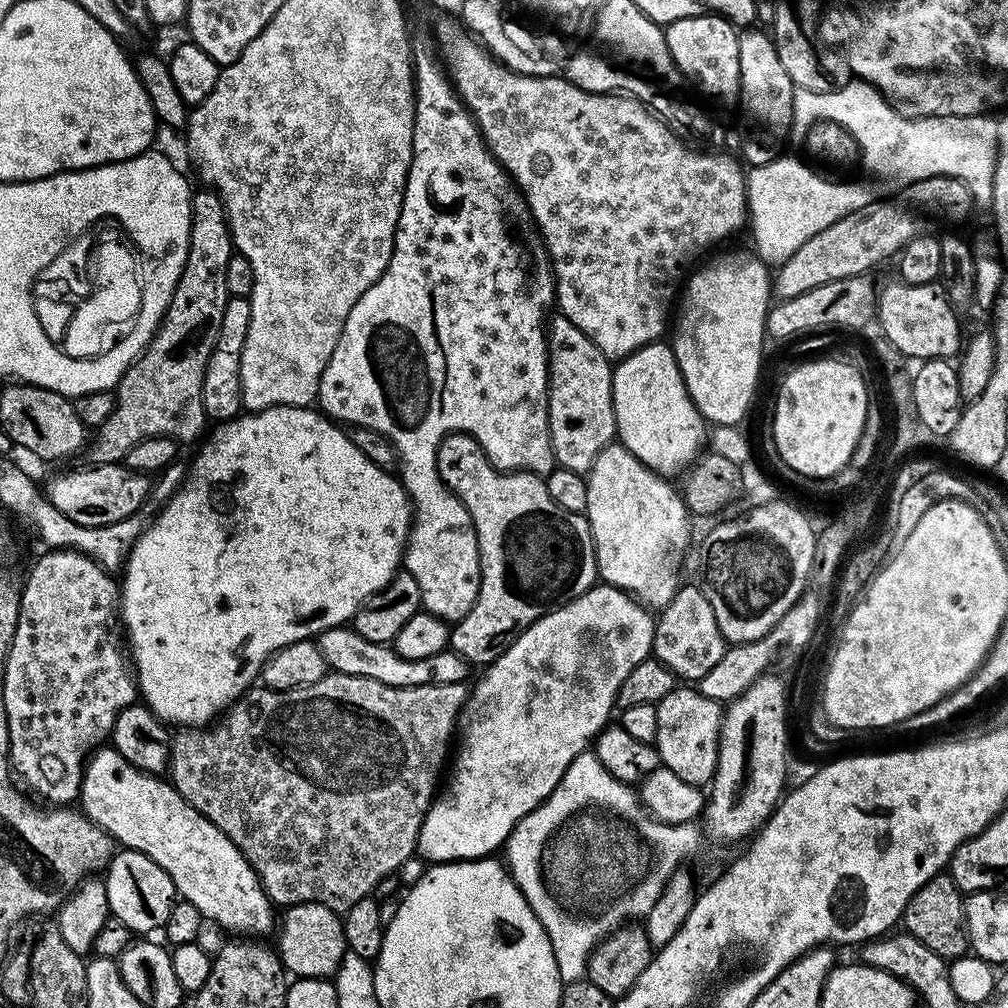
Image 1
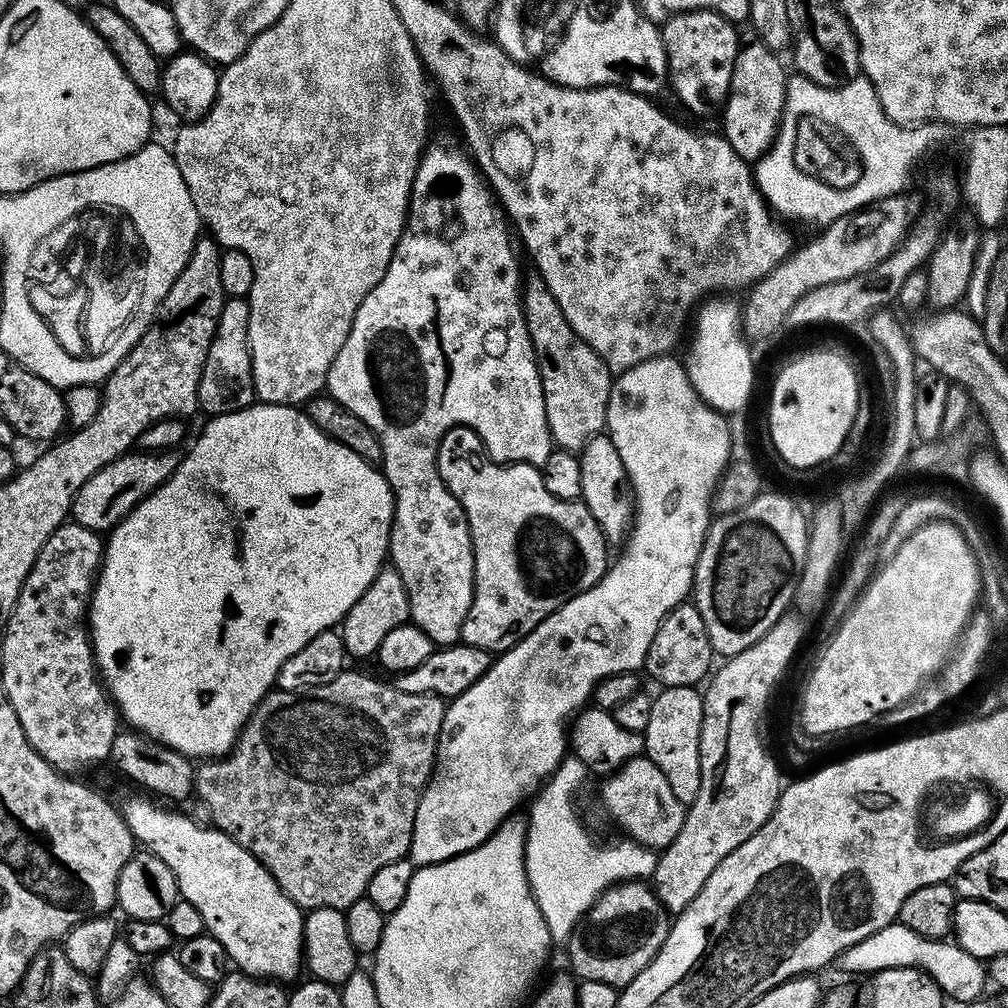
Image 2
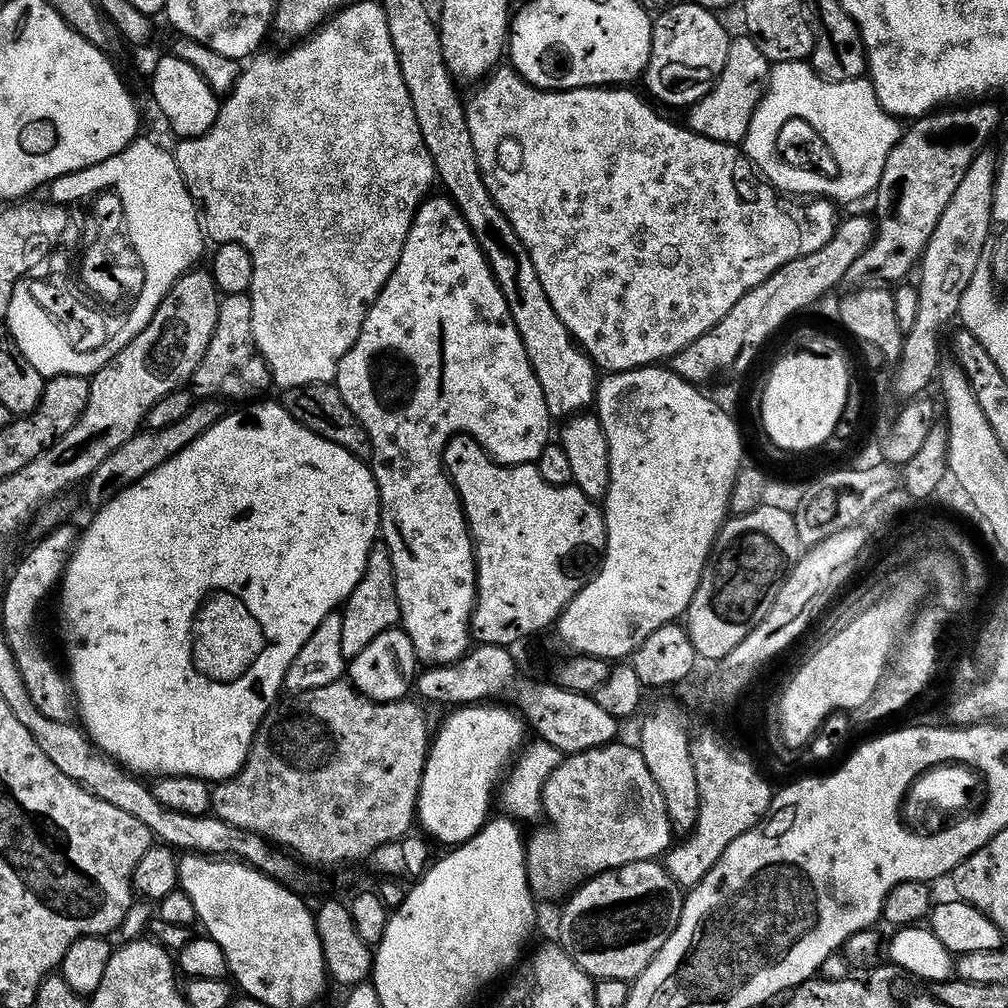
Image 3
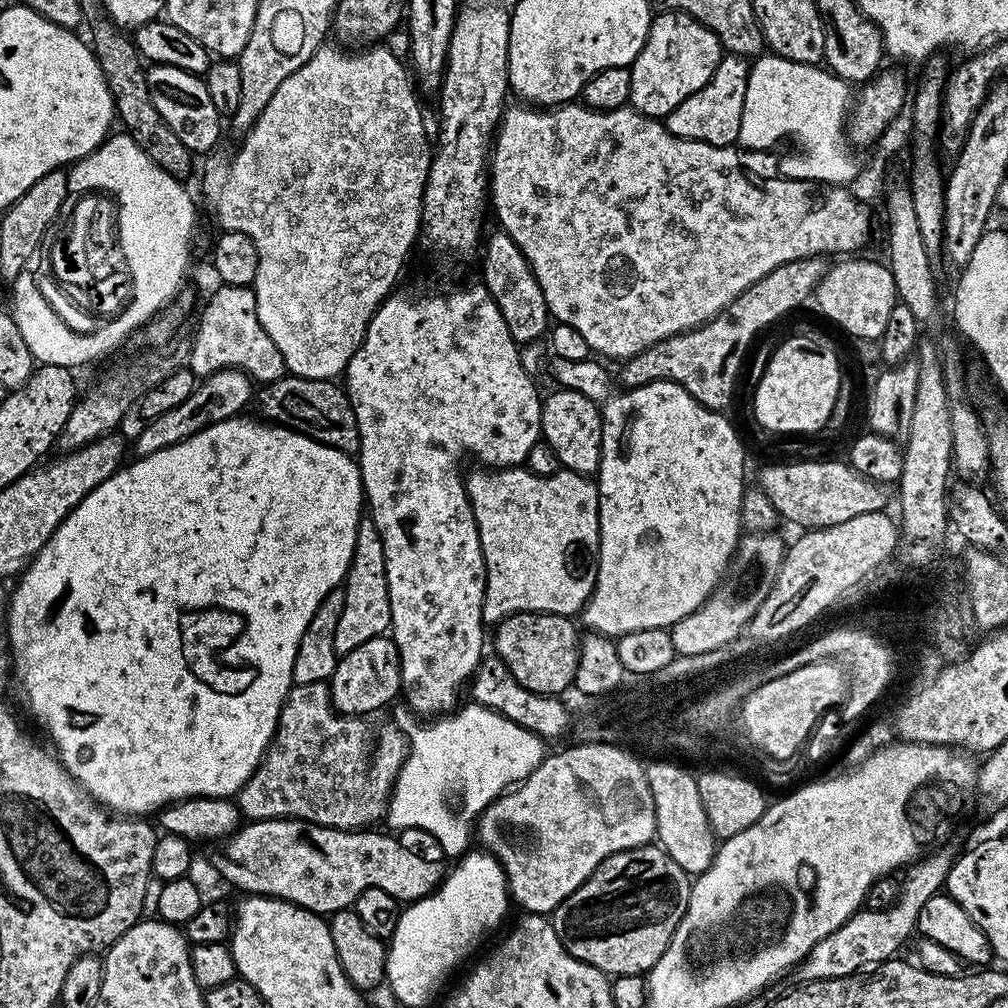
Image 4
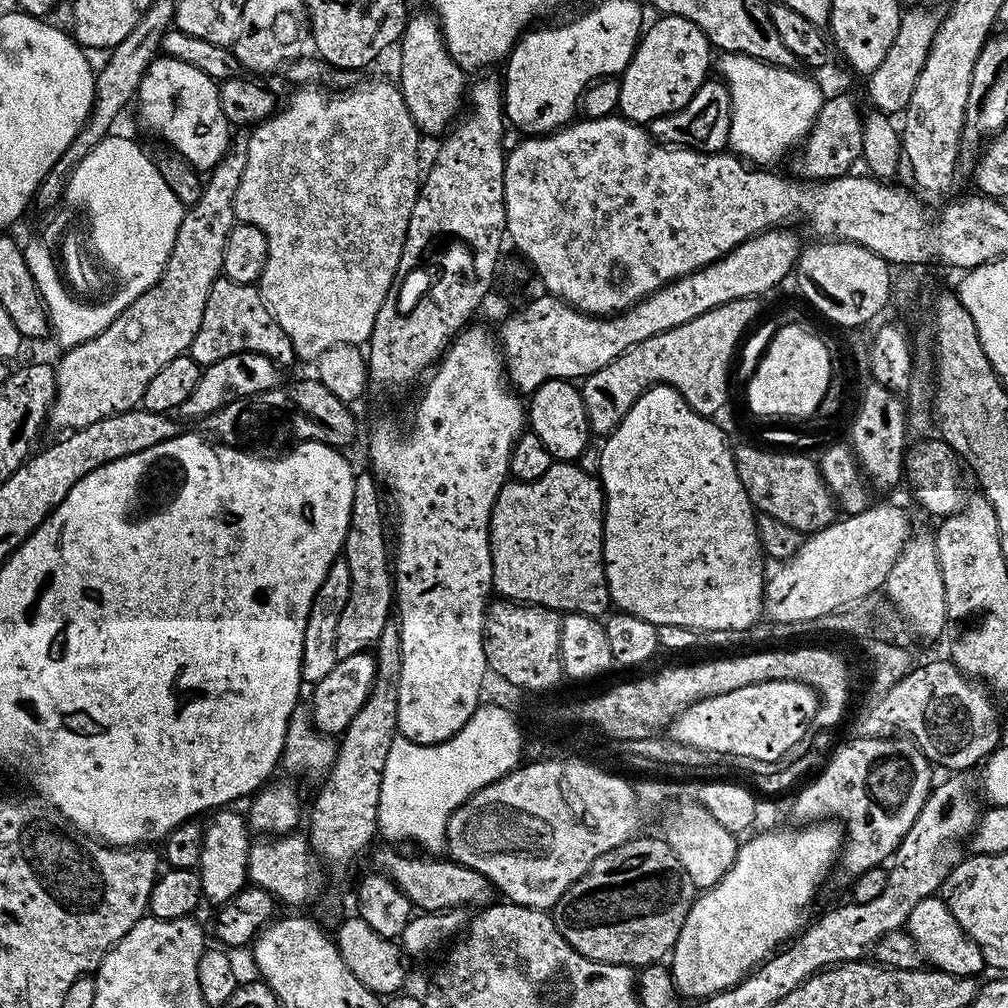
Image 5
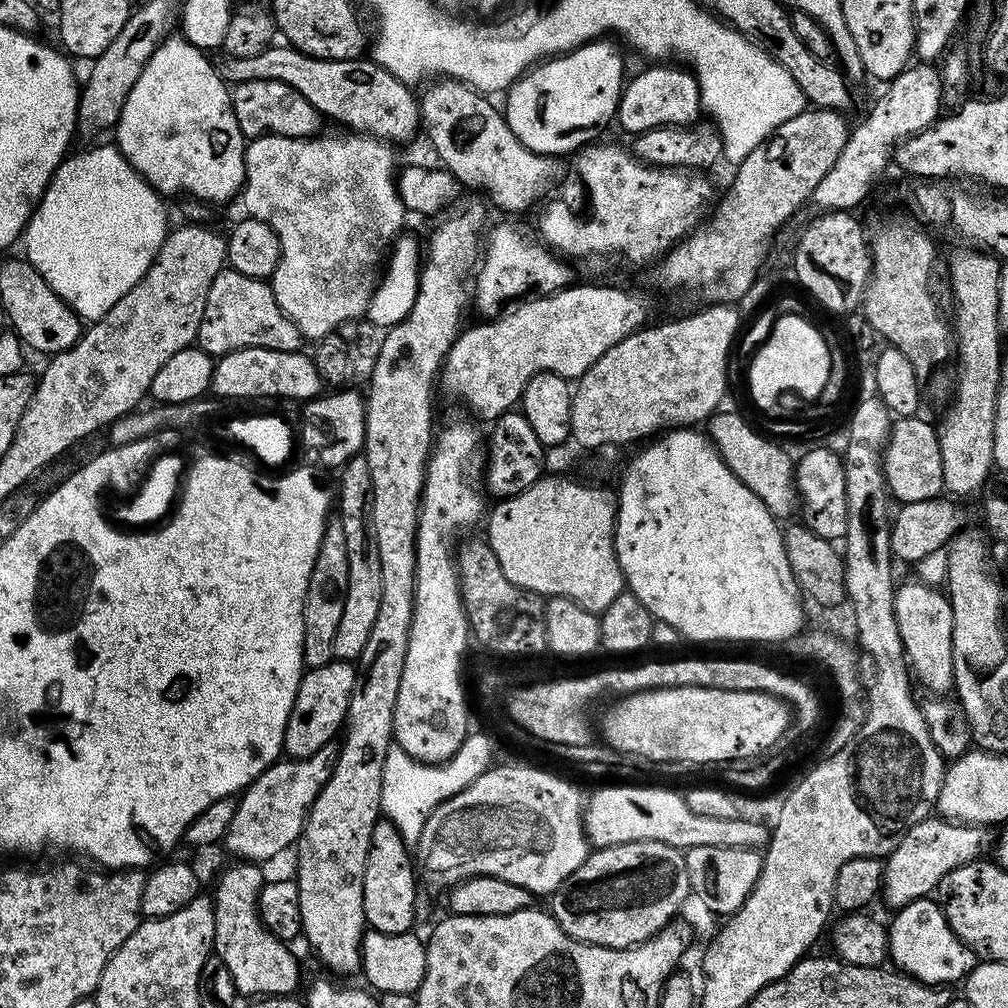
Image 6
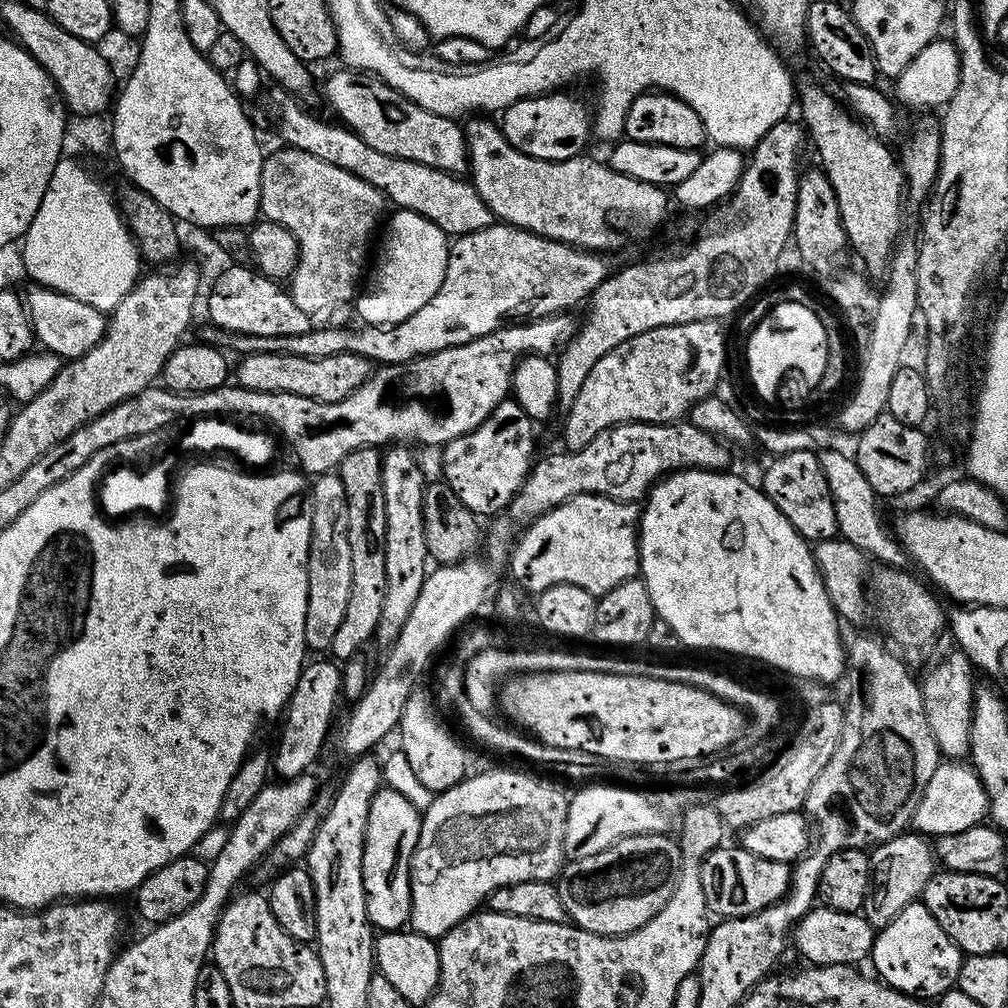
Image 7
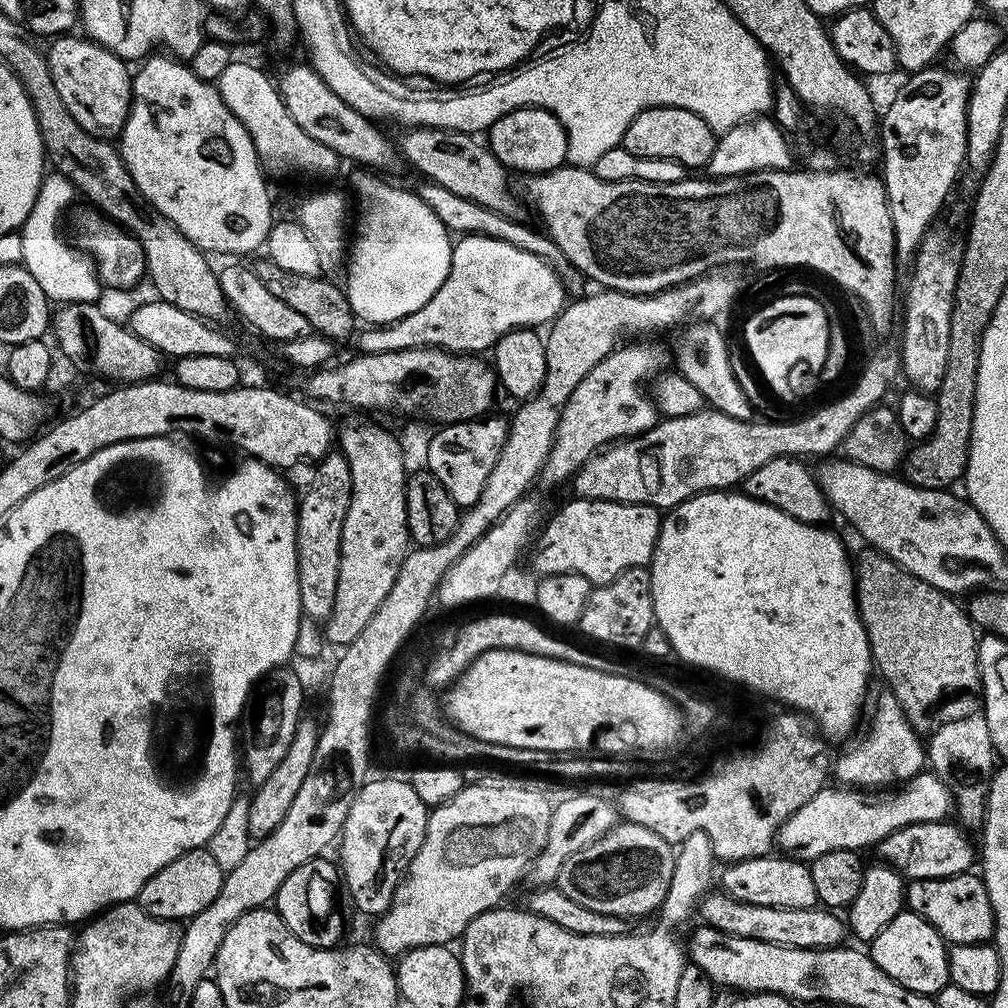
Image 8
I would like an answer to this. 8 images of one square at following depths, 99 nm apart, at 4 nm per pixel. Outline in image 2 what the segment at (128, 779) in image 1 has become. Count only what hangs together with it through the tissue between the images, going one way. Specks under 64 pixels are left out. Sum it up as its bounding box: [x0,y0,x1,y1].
[122,794,305,982]

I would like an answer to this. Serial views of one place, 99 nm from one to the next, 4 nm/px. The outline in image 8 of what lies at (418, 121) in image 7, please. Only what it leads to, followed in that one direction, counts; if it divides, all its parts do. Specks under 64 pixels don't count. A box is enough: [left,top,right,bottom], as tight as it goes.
[398,128,525,220]

